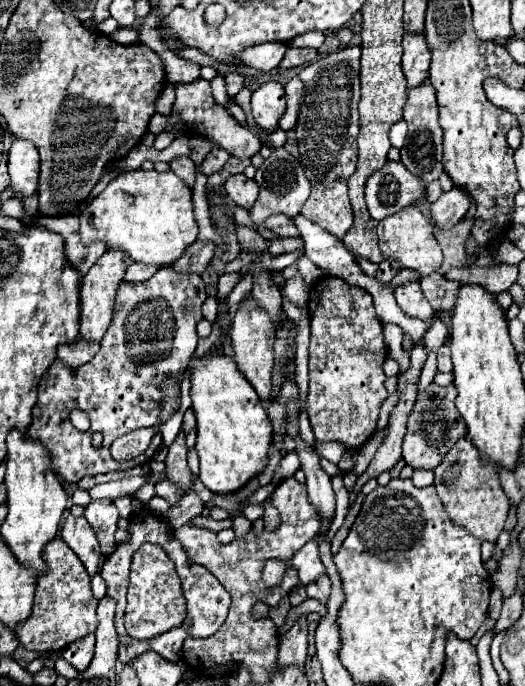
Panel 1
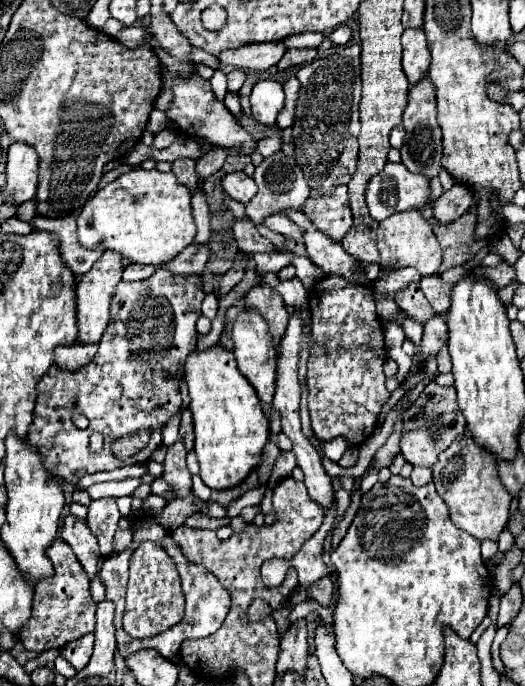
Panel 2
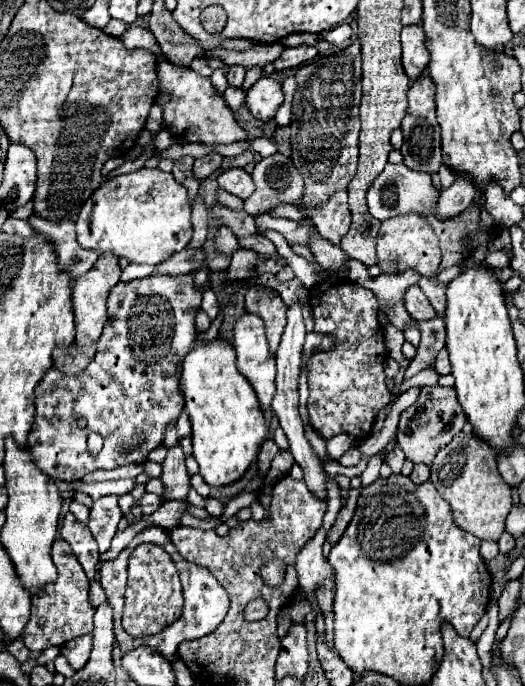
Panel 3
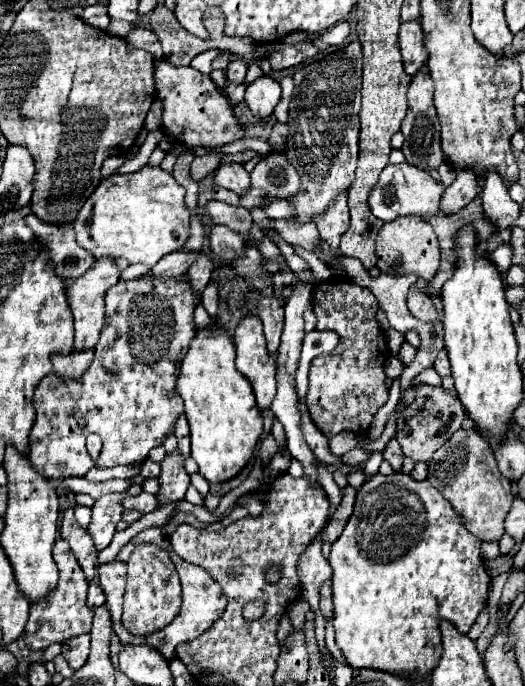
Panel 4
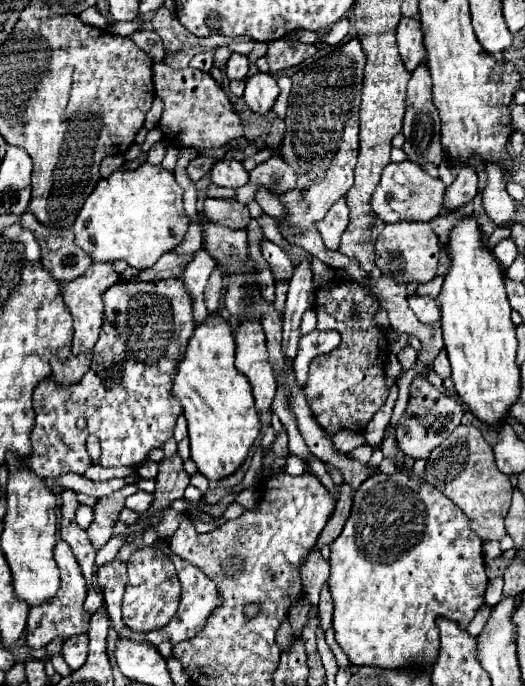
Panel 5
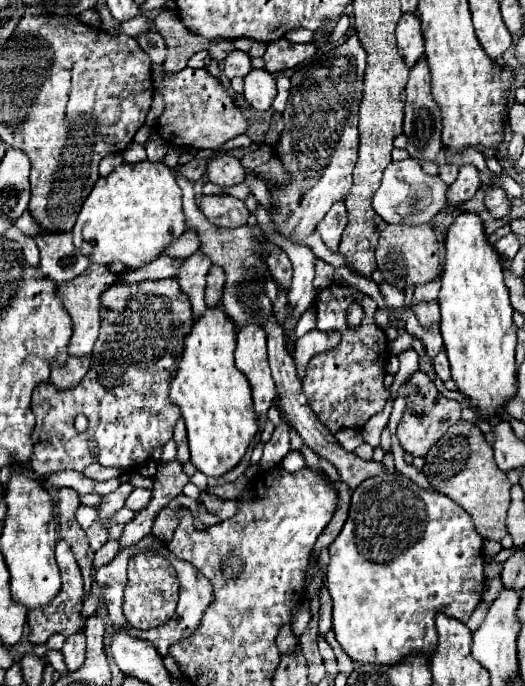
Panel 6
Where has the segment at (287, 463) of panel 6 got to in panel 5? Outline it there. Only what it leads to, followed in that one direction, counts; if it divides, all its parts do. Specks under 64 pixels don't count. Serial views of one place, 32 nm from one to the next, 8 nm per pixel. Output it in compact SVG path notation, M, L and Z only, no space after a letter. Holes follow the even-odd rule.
M288 454L288 458L286 458L286 466L284 466L284 470L288 472L288 474L300 474L300 472L304 472L306 468L304 468L304 464L302 464L302 458L298 458L296 454Z

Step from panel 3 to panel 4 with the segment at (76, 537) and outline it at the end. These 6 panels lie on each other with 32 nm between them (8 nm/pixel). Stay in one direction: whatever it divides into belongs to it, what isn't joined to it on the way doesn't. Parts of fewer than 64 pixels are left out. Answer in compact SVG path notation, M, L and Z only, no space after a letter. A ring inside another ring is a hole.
M66 492L64 500L66 500L66 510L64 510L62 522L60 522L60 536L70 544L78 564L82 566L82 570L86 574L86 580L92 582L92 578L96 576L96 556L98 556L98 550L94 548L92 538L88 536L88 532L84 528L80 528L76 518L74 518L74 506L76 506L74 494Z

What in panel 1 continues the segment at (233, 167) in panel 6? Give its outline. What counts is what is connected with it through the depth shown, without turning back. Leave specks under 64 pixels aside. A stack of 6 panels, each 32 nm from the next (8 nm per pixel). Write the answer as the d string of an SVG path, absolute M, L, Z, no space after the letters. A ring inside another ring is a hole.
M244 174L230 176L224 184L224 190L238 206L244 206L244 208L250 208L252 200L256 200L256 196L258 196L258 184L250 178L246 178Z

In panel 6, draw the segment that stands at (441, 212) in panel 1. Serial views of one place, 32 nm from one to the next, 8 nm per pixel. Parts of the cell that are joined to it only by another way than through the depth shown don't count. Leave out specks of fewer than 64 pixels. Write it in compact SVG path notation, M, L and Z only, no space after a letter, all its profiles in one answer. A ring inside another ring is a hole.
M466 164L460 168L458 178L454 180L454 184L448 190L448 200L450 204L462 204L466 200L470 200L476 190L480 186L480 172L474 164Z

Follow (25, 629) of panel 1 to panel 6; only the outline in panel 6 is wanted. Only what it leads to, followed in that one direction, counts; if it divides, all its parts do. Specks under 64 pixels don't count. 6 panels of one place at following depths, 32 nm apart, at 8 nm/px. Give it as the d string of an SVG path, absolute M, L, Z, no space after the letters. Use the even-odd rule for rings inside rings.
M58 540L58 544L56 544L56 560L58 560L58 566L60 566L60 576L62 576L60 592L56 594L56 598L48 606L40 608L38 612L30 612L28 614L30 642L34 642L34 644L46 642L54 632L70 636L70 634L76 634L76 632L80 632L84 628L84 618L80 616L80 608L82 608L82 602L80 602L80 596L82 596L82 576L80 576L78 564L74 560L74 554L72 554L72 550L68 548L68 544L64 540Z

